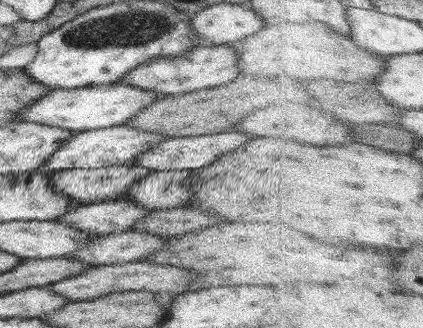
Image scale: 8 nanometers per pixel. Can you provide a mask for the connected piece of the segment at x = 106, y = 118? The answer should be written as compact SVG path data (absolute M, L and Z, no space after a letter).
M121 81L112 84L89 85L74 89L55 89L42 99L39 99L23 113L17 115L17 120L47 124L75 132L103 129L118 126L127 119L137 117L141 109L155 102L159 97L155 91L146 91L139 87L132 87Z

